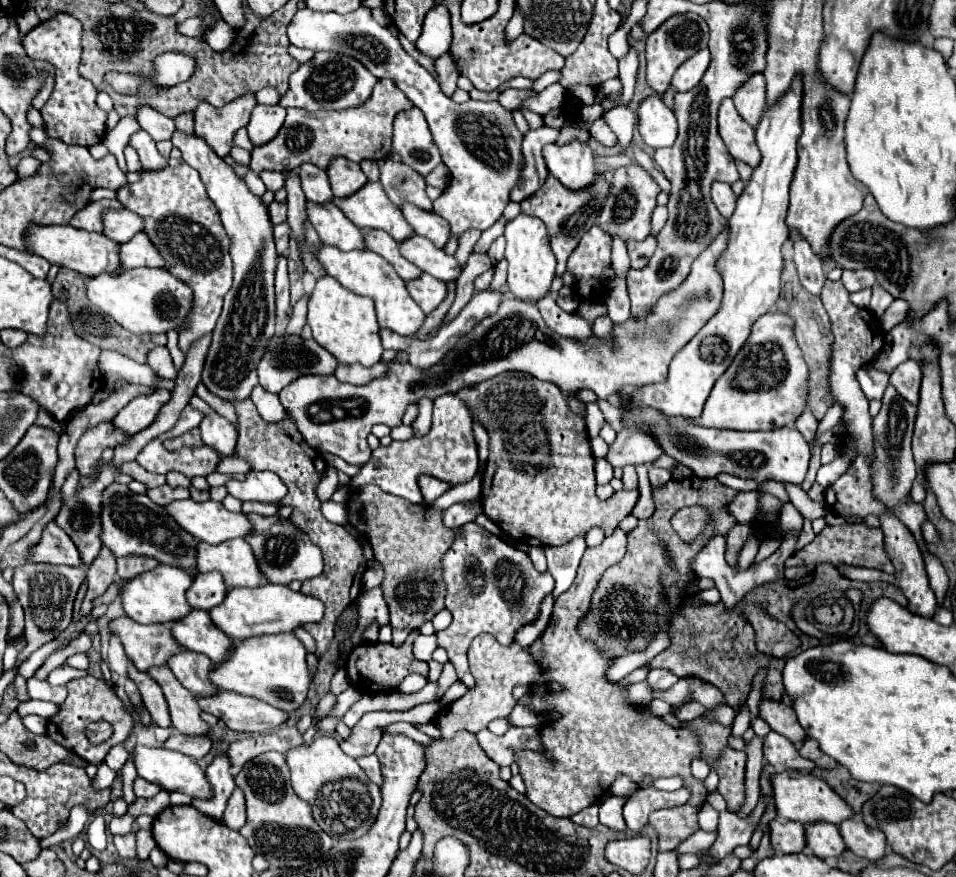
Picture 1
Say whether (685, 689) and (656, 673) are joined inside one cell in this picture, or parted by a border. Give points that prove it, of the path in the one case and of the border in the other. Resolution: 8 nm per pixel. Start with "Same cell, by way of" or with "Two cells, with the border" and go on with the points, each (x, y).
Two cells, with the border (653, 692), (658, 690), (666, 691), (672, 688), (680, 679)

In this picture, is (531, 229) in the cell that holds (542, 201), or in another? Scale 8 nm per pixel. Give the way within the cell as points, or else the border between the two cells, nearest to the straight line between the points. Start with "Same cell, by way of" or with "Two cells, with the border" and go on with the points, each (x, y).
Two cells, with the border (522, 214), (534, 216), (536, 219), (542, 220), (543, 224), (545, 224), (549, 235), (552, 251), (555, 253), (556, 256), (556, 275)

